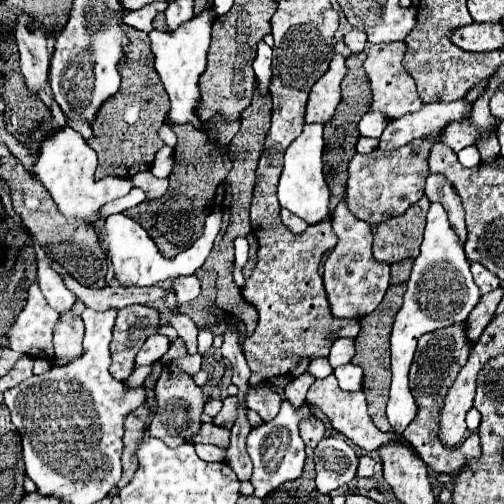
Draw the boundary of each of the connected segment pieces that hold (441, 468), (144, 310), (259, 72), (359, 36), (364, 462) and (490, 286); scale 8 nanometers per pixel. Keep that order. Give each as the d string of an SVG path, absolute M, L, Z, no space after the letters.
M461 321L457 325L449 325L447 329L437 329L431 333L425 333L419 339L419 347L409 371L409 385L411 393L419 405L415 419L409 423L409 427L403 431L403 439L409 441L419 457L427 463L427 467L435 473L459 473L465 469L465 465L471 459L481 457L481 443L479 435L471 433L461 445L447 447L439 439L439 421L441 421L441 409L445 405L447 391L451 389L455 377L459 375L461 367L467 363L467 357L471 355L473 343L465 337L465 325L467 321Z
M127 305L117 311L117 321L111 341L111 375L117 381L125 381L133 367L135 355L147 341L147 337L159 331L159 311L147 305Z
M263 41L257 47L257 57L253 62L253 70L257 77L257 91L259 93L269 93L271 85L271 47L265 45Z
M353 29L353 31L349 31L345 35L345 45L347 45L347 49L351 53L361 53L367 47L367 35L363 31L359 31L359 29Z
M369 455L359 457L359 467L357 467L357 477L371 477L375 473L375 459Z
M477 261L471 263L471 273L473 273L473 279L475 279L475 283L477 283L477 287L479 287L481 293L489 293L489 291L493 291L495 287L499 287L499 283L501 283L489 269L485 269L485 267L483 267L481 263L477 263Z

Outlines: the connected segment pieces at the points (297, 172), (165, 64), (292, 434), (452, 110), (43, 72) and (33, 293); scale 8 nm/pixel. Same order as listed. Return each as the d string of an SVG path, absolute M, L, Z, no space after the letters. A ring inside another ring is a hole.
M309 125L303 129L303 135L297 137L285 151L283 173L279 179L279 203L307 225L325 221L329 213L329 185L323 173L323 125Z
M211 9L195 15L191 21L185 21L179 29L175 31L159 31L153 29L149 33L149 37L157 37L157 41L163 43L153 43L151 41L151 49L155 55L155 69L163 79L163 85L169 93L169 99L173 103L173 93L179 93L179 103L175 103L175 109L171 107L169 117L173 123L193 123L197 129L205 129L205 121L201 121L197 117L197 97L199 97L199 89L197 89L197 79L199 73L205 71L205 57L207 57L207 49L209 49L209 39L211 39L211 23L217 17L217 13L213 13Z
M283 399L279 415L273 421L255 427L249 433L247 453L253 461L251 483L255 487L257 497L265 497L271 491L275 491L279 485L283 485L287 481L295 481L297 477L301 477L301 471L303 471L303 465L305 465L305 443L299 435L299 423L303 419L309 419L311 415L313 415L313 411L311 411L309 405L295 407L293 403Z
M465 99L453 103L429 103L423 105L419 111L403 115L397 121L389 121L383 135L379 137L379 147L383 151L393 151L403 145L413 143L415 139L435 141L437 133L455 121L471 119L473 105Z
M29 17L17 19L15 41L21 55L21 75L25 77L25 85L31 95L39 97L39 91L47 89L49 81L49 53L47 53L47 35L39 29L29 31Z
M37 283L27 293L27 305L9 331L9 347L33 357L53 359L53 329L59 314L47 305Z

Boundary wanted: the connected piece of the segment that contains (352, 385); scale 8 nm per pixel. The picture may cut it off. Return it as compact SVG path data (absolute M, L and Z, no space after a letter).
M353 363L337 367L333 373L339 381L339 387L345 391L359 391L363 387L363 369Z

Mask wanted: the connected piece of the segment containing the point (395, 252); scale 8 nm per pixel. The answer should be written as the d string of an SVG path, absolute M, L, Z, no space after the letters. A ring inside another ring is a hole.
M421 197L403 215L389 217L387 221L375 227L373 257L379 263L393 265L401 259L415 259L419 255L429 205L431 203L425 197Z

